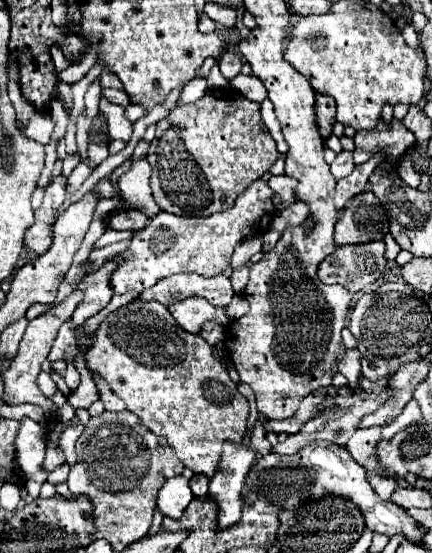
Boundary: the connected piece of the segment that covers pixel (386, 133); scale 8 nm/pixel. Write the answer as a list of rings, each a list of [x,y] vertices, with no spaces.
[[[378,119],[374,129],[356,131],[354,143],[356,143],[356,149],[354,149],[356,165],[368,161],[378,151],[384,151],[384,161],[382,161],[384,165],[388,163],[396,165],[402,153],[414,145],[414,133],[406,131],[400,119],[392,119],[390,123],[386,123],[384,119]]]

